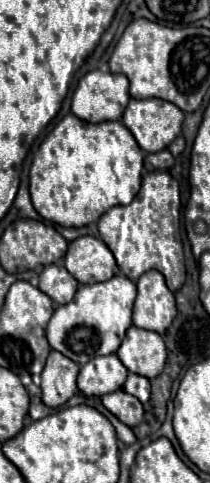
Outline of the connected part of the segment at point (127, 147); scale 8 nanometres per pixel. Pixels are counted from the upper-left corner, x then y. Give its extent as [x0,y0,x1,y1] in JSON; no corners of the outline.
[30,115,144,227]

